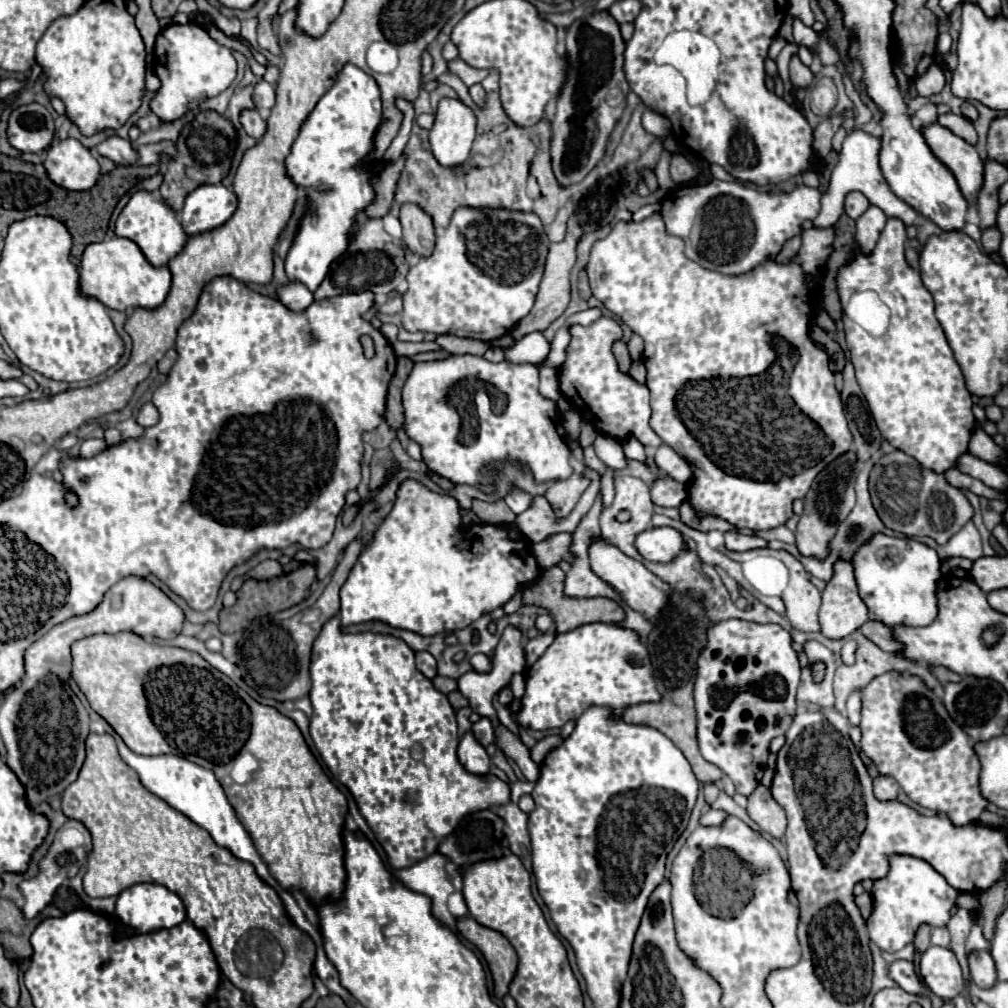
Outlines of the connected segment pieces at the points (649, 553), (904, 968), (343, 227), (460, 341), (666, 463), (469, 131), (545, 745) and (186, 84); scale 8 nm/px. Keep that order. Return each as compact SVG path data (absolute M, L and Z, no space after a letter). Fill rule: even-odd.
M655 527L639 533L635 547L647 561L669 563L679 555L681 549L685 549L685 541L681 537L683 535L673 527Z
M893 961L889 965L889 977L897 981L899 987L903 987L909 993L921 993L919 977L915 973L915 967L911 961Z
M349 65L349 67L341 69L335 85L321 97L319 105L315 107L315 111L309 115L309 119L301 127L299 137L291 147L291 155L287 157L287 173L297 185L307 189L309 199L311 199L311 209L303 217L301 229L285 259L285 271L287 271L289 281L293 281L293 283L299 281L309 291L317 289L317 285L329 273L329 265L341 253L345 253L345 245L349 245L349 229L353 229L355 215L359 211L363 211L375 197L369 177L373 175L373 171L381 169L383 163L375 161L371 165L371 169L355 169L355 165L359 161L363 161L369 155L369 151L373 149L373 133L377 131L379 123L381 123L381 97L379 97L379 87L377 87L375 79L367 73L363 73L359 67ZM319 185L327 185L327 189L319 191L317 189Z
M440 335L437 343L450 354L472 354L483 356L489 349L488 342L475 339L460 338L455 335Z
M661 445L655 453L655 463L657 467L667 473L669 477L673 477L675 481L679 483L685 483L693 479L693 471L691 471L691 465L681 457L677 455L669 445Z
M441 99L435 123L429 131L431 151L445 167L457 167L469 157L475 139L477 117L461 99Z
M549 735L538 741L530 749L531 758L538 764L541 764L546 755L554 748L560 746L564 739L560 735Z
M189 21L185 25L169 23L165 25L155 39L155 75L161 81L161 87L155 91L149 107L161 121L175 121L187 113L187 107L195 109L195 103L201 103L205 97L223 93L237 75L237 61L231 49L219 45L209 37L203 25Z

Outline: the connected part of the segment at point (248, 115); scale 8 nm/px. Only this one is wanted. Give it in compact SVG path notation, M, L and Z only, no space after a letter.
M243 111L241 113L241 125L247 131L247 135L251 135L255 141L259 141L267 129L267 121L261 119L261 115L257 111Z

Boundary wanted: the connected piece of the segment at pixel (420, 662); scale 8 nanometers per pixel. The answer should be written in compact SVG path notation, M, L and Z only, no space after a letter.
M419 651L415 653L415 659L417 659L417 669L427 677L427 679L433 679L437 675L437 661L435 657L429 653L429 651Z

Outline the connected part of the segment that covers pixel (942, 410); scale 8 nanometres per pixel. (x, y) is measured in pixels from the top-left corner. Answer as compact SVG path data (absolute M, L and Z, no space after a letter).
M887 219L887 225L869 257L855 247L853 259L837 271L837 293L843 310L845 341L857 383L869 403L869 411L881 437L895 449L915 457L921 465L925 465L925 469L945 473L955 467L963 453L967 453L971 431L975 429L975 417L971 411L973 401L945 339L943 327L935 317L933 297L921 283L919 273L905 259L905 239L905 225L897 219Z

